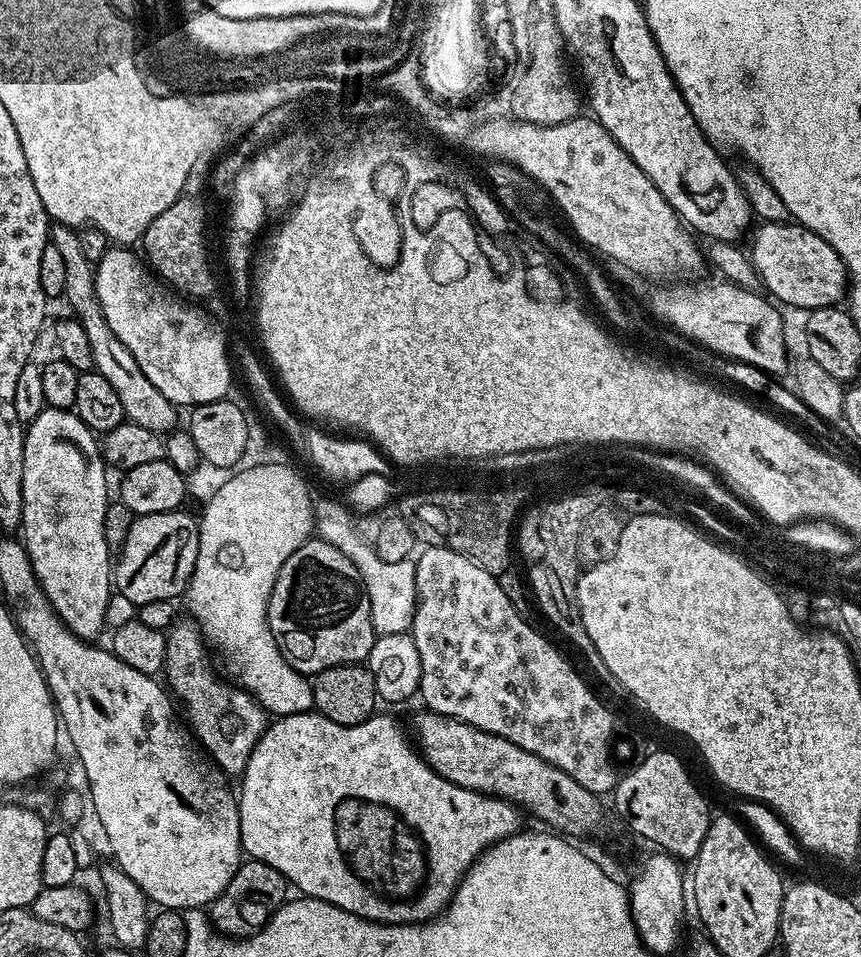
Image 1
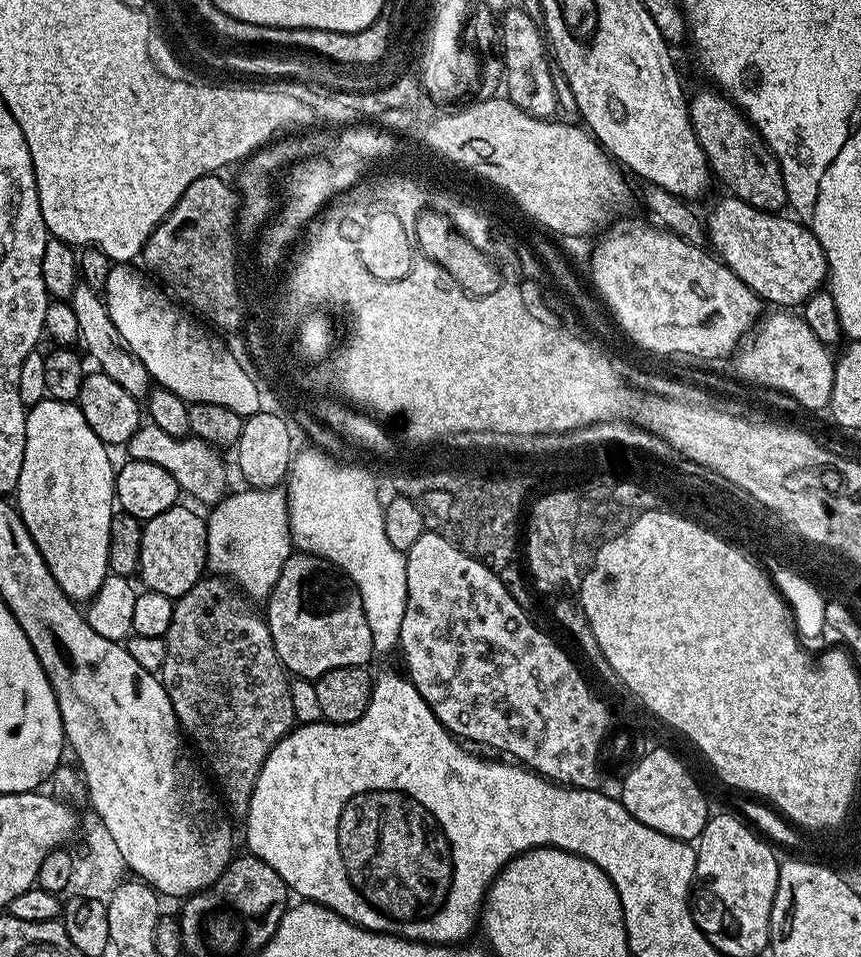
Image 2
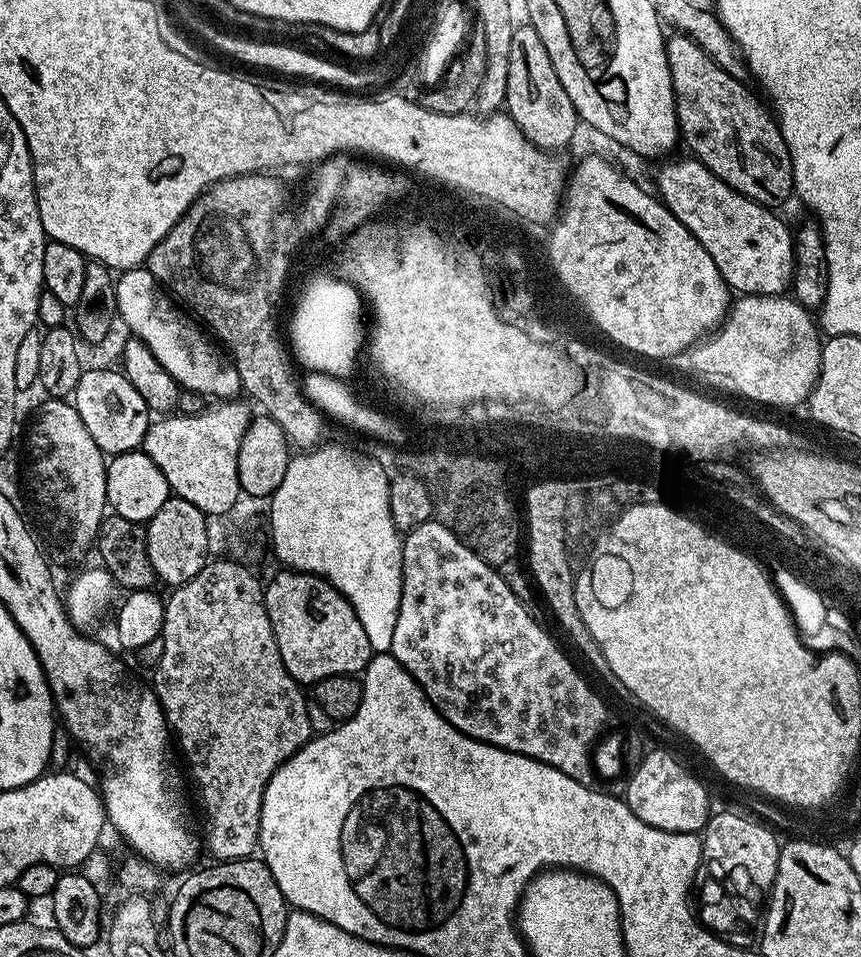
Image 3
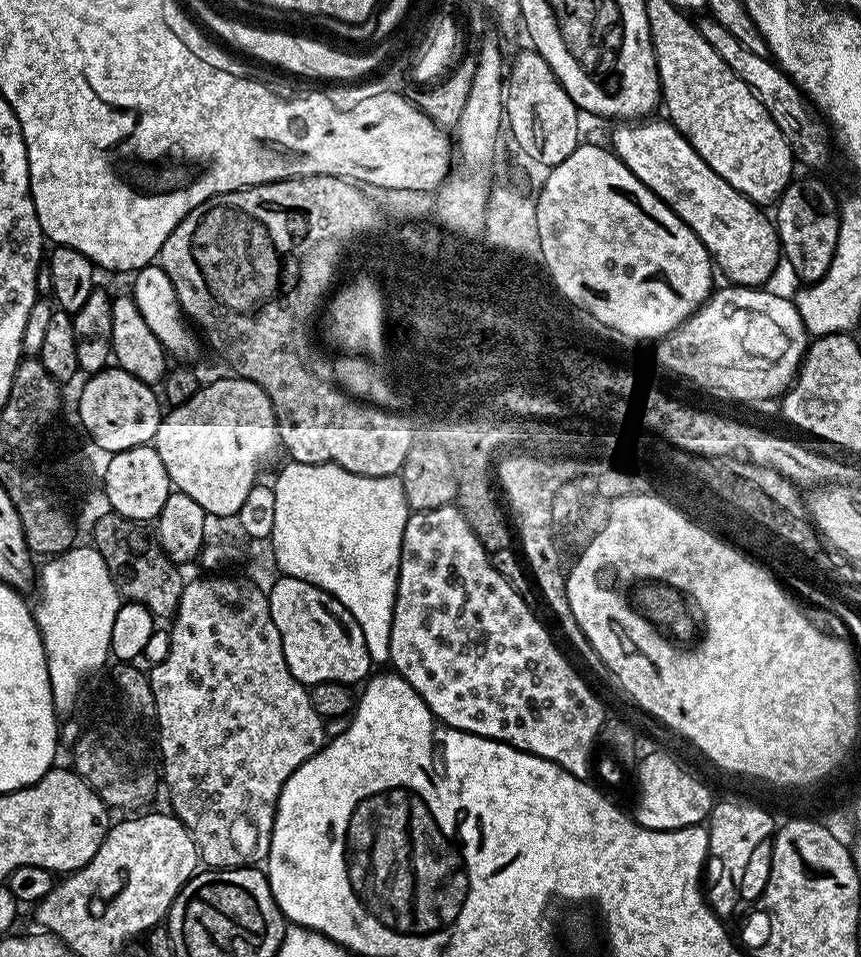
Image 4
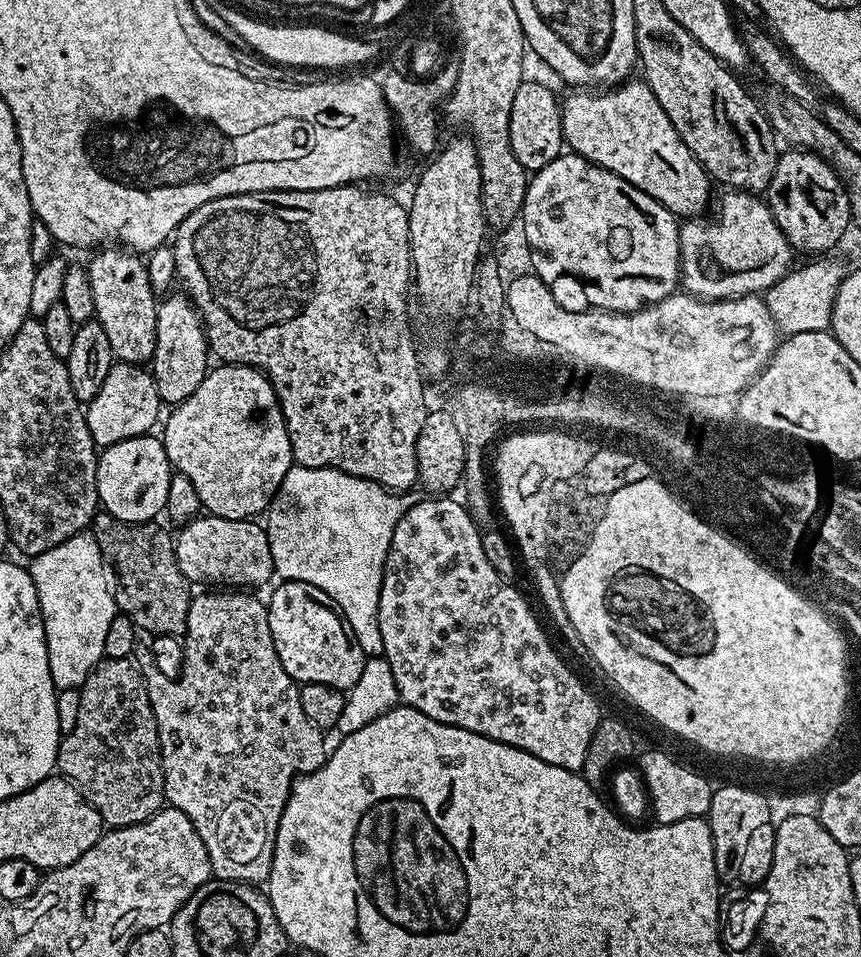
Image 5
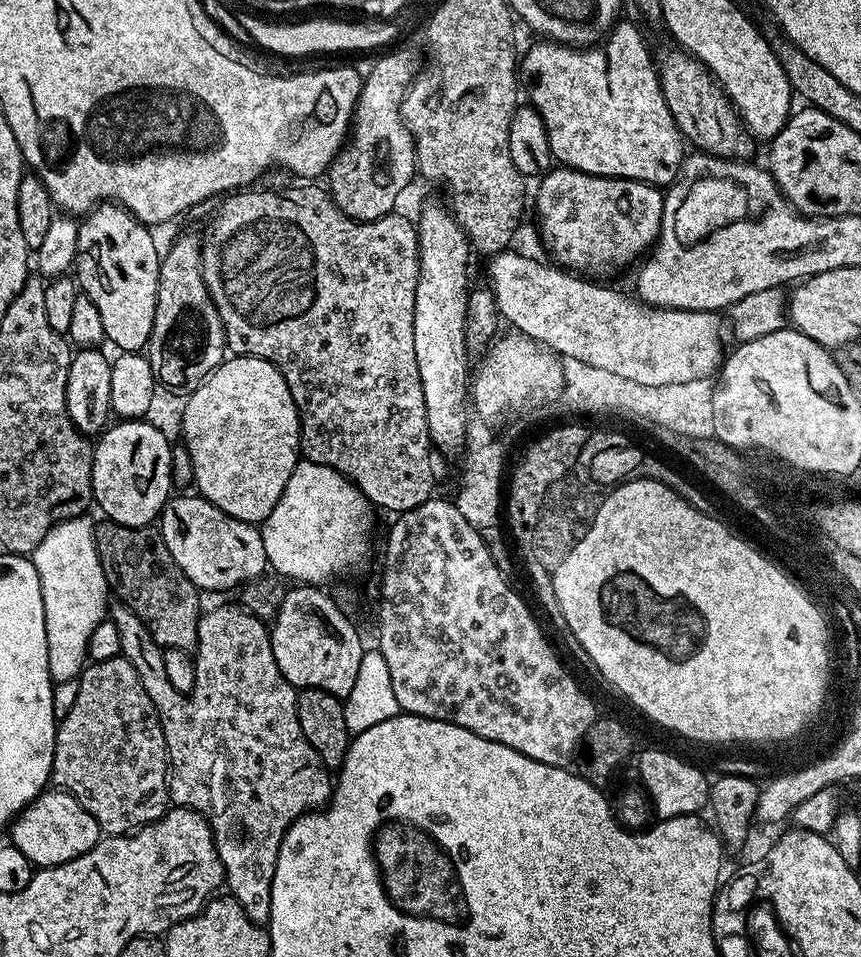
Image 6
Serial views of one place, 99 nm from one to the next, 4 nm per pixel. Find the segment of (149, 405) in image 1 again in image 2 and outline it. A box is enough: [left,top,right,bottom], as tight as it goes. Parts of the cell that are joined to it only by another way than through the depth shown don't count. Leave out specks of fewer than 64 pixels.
[70,282,150,398]

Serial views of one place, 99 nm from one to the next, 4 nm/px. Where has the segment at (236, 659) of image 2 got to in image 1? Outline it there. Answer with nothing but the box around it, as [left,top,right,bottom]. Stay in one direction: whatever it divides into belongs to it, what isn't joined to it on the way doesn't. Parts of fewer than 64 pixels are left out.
[167,626,270,778]

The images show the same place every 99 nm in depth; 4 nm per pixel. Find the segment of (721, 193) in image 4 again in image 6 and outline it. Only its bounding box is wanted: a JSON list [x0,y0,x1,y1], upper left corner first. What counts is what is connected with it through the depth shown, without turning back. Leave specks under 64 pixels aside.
[522,22,686,186]

